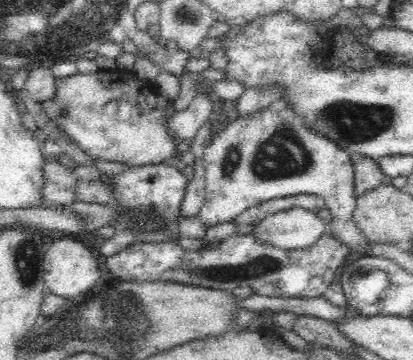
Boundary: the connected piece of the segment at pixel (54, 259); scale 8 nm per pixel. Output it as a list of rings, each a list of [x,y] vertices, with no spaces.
[[[67,235],[51,243],[44,257],[46,291],[73,297],[91,291],[99,283],[99,265],[93,253]]]

